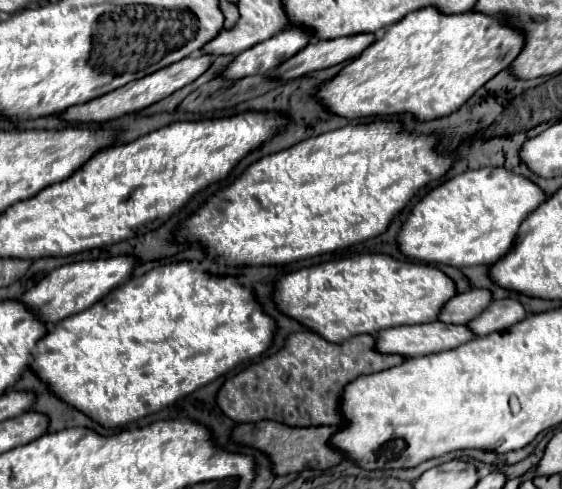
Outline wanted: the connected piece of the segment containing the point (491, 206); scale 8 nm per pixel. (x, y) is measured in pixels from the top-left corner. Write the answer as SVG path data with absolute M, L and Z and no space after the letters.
M484 167L460 173L428 191L408 213L396 243L404 257L432 265L472 267L502 259L514 239L524 215L534 211L546 195L532 181L502 167Z

